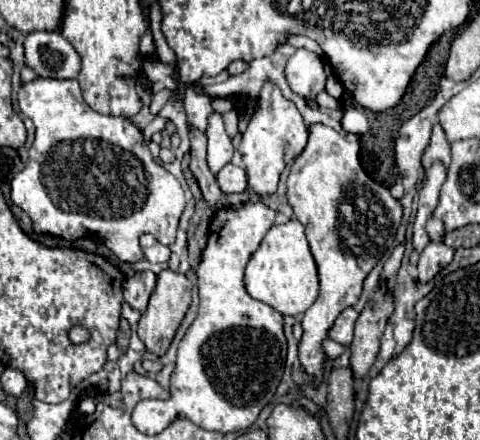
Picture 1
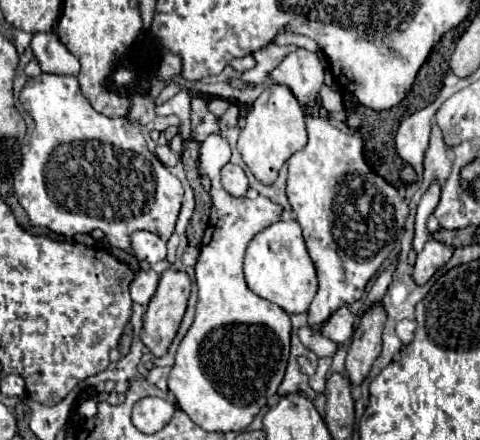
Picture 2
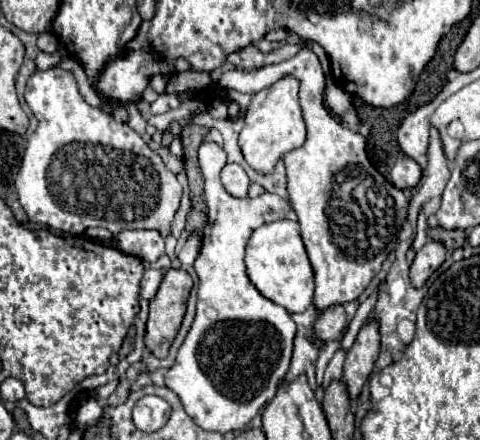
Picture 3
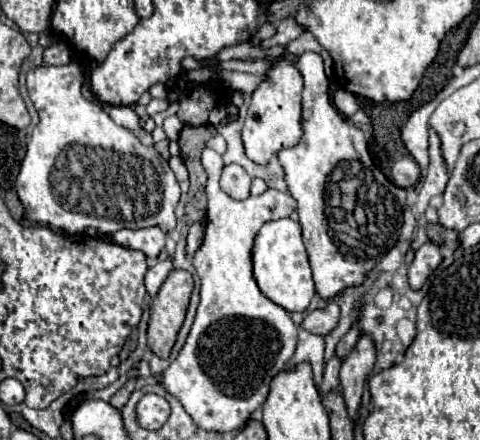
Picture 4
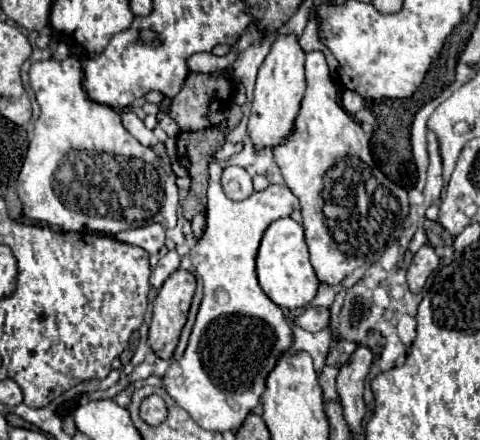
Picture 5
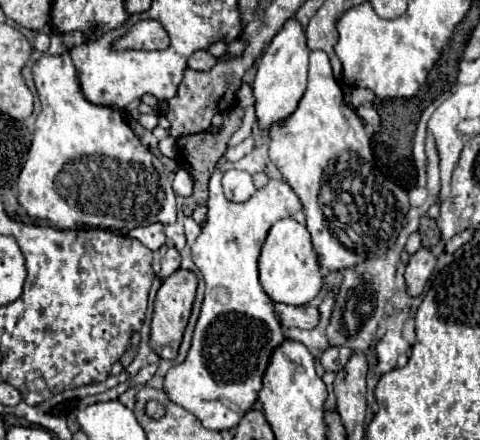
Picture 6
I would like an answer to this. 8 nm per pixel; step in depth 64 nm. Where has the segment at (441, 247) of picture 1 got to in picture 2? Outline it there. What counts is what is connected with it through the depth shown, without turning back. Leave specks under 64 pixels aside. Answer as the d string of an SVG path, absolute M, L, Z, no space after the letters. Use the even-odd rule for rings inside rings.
M428 240L424 250L416 258L414 276L412 276L414 282L426 284L432 278L432 274L452 258L452 252L454 252L454 248L450 248L442 242L436 242L436 240Z

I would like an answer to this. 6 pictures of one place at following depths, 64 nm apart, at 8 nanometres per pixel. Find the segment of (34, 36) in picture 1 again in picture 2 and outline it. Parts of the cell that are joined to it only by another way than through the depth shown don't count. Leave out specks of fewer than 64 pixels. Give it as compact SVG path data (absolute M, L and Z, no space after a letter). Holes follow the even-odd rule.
M54 32L34 34L32 50L42 66L42 72L78 76L80 72L78 58L68 52L68 48L60 42L60 38Z

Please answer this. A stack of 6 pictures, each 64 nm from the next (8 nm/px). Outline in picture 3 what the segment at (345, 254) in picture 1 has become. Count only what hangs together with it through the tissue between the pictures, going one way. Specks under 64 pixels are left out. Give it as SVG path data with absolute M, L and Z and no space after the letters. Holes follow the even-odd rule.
M302 48L294 58L245 72L224 72L218 84L225 89L255 94L292 74L300 80L300 104L306 124L306 142L302 148L282 156L288 174L288 196L298 214L302 240L314 268L314 304L324 310L332 304L344 304L358 298L370 280L380 272L382 262L394 248L394 234L406 218L408 200L394 188L368 160L366 138L342 126L324 104L326 78L318 56Z

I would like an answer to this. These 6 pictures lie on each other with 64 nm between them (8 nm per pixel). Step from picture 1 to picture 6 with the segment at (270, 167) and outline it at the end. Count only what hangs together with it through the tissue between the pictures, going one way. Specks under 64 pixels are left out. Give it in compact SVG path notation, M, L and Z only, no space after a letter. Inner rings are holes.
M290 18L280 32L272 38L272 42L266 46L258 66L256 66L256 78L252 84L254 96L256 96L256 118L264 128L270 128L272 122L280 122L286 116L290 116L298 100L302 98L306 90L306 74L308 74L308 46L306 46L306 34L302 24L296 18Z

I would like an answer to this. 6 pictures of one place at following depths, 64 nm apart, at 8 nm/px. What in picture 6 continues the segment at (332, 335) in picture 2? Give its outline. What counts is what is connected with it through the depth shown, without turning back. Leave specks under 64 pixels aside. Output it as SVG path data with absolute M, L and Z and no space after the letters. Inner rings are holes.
M274 302L274 312L282 326L286 328L314 328L318 324L318 310L314 306L290 306Z

